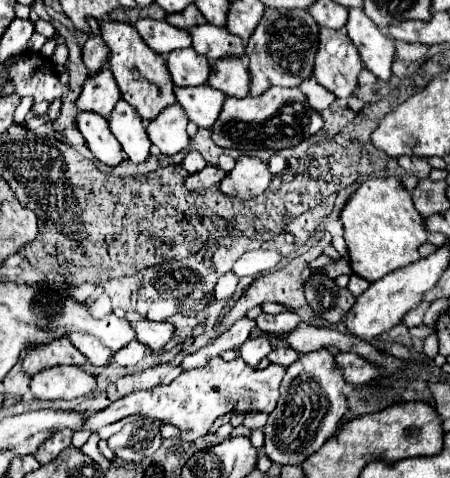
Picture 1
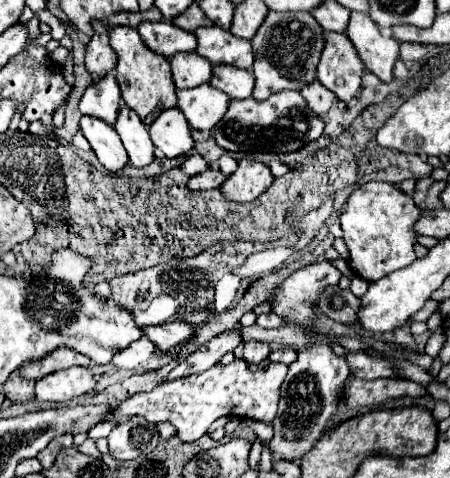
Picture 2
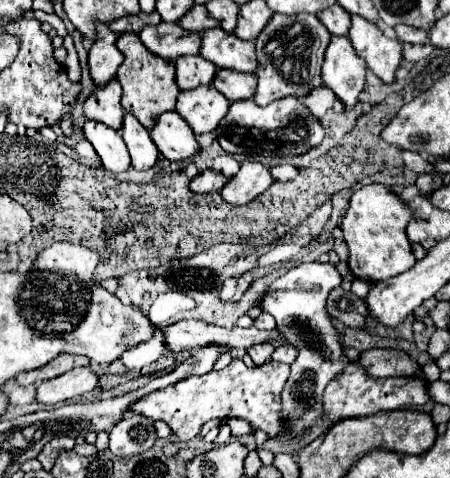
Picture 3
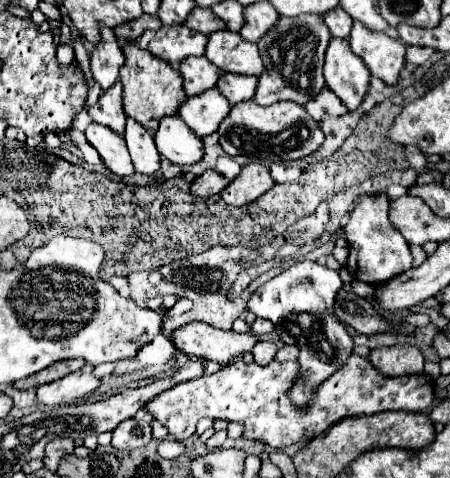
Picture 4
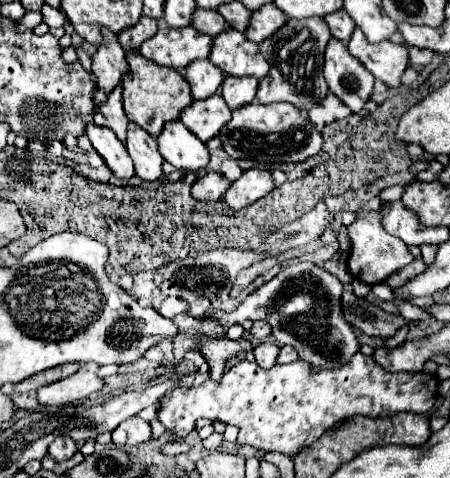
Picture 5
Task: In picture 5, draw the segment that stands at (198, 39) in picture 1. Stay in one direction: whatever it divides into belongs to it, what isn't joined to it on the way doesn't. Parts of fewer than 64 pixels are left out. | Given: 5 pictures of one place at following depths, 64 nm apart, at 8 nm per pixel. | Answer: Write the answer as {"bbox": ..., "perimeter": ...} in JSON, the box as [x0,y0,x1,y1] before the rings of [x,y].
{"bbox":[210,28,268,78],"perimeter":[[[234,28],[214,36],[210,62],[216,64],[224,74],[232,76],[256,76],[264,78],[268,74],[268,62],[260,54],[258,44],[246,40],[246,36]]]}

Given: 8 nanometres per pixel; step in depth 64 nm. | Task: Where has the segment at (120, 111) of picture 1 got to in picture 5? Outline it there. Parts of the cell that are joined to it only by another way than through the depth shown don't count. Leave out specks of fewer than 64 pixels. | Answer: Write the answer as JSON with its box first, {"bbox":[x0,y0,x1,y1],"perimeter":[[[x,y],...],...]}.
{"bbox":[126,122,164,180],"perimeter":[[[132,122],[128,124],[126,148],[134,160],[134,168],[140,178],[156,180],[162,176],[162,160],[164,158],[158,152],[156,138]]]}

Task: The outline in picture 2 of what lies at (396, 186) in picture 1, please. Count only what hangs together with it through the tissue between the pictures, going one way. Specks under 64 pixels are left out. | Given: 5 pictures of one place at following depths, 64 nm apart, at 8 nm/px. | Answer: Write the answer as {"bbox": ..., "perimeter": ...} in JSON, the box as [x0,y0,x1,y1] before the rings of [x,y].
{"bbox":[340,182,420,282],"perimeter":[[[368,182],[356,188],[344,212],[340,214],[340,224],[344,230],[344,242],[350,250],[350,268],[356,276],[376,282],[394,270],[400,270],[416,260],[414,244],[418,242],[414,224],[420,218],[412,196],[402,192],[390,182]]]}

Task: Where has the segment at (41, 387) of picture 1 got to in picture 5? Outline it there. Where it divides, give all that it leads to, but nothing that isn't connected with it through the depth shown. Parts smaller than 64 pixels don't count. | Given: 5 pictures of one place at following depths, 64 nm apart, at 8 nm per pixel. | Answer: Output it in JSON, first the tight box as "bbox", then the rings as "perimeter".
{"bbox":[38,364,102,406],"perimeter":[[[82,364],[72,376],[38,388],[38,402],[42,406],[68,406],[102,388],[102,380],[96,376],[96,364]]]}

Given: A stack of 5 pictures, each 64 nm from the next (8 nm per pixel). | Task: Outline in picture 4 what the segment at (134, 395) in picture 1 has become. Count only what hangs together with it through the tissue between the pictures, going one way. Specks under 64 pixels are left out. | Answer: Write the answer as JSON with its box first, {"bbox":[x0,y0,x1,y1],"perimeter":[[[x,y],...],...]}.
{"bbox":[144,354,434,448],"perimeter":[[[352,354],[348,358],[348,362],[338,372],[334,372],[328,380],[324,380],[320,384],[314,404],[306,410],[300,410],[300,408],[294,408],[286,396],[286,392],[290,390],[290,386],[296,380],[296,374],[298,374],[298,362],[270,362],[266,366],[258,366],[256,362],[246,364],[242,360],[236,360],[216,374],[206,374],[202,378],[180,382],[174,388],[168,388],[160,396],[154,396],[152,400],[148,400],[148,404],[144,404],[144,410],[148,414],[152,414],[158,422],[162,422],[170,430],[170,434],[176,436],[176,440],[180,440],[180,442],[190,438],[196,432],[196,424],[200,422],[200,418],[212,418],[212,420],[242,422],[246,428],[244,438],[258,440],[262,444],[268,444],[270,448],[284,448],[284,446],[294,444],[302,436],[308,436],[308,434],[318,436],[318,434],[326,432],[330,426],[334,426],[338,420],[344,420],[350,416],[376,414],[376,412],[386,412],[386,410],[408,410],[408,412],[420,410],[422,412],[422,410],[430,408],[434,402],[434,380],[430,376],[426,376],[426,374],[394,376],[394,378],[382,376],[372,368],[372,364],[366,358]]]}

